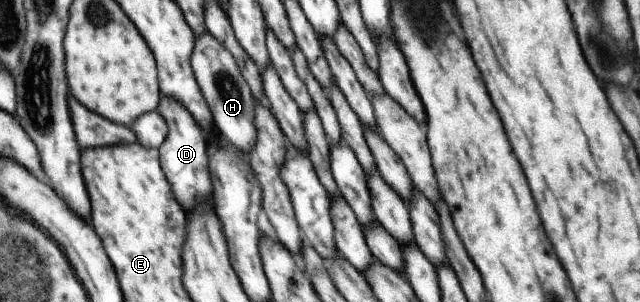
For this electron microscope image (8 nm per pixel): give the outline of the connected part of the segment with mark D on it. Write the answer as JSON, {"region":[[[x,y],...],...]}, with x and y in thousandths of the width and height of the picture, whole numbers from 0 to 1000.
{"region":[[[258,318],[250,328],[247,368],[263,417],[263,447],[256,460],[256,474],[245,490],[250,550],[269,616],[270,646],[277,646],[277,672],[283,672],[283,685],[289,685],[289,699],[295,699],[305,679],[305,666],[323,659],[333,626],[331,596],[327,606],[327,573],[323,573],[325,460],[317,447],[313,411],[278,334]]]}

